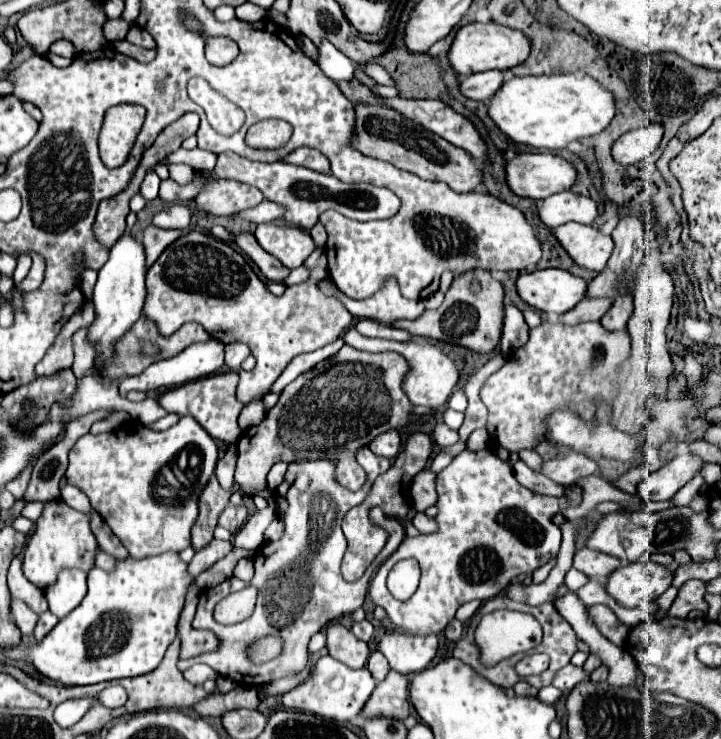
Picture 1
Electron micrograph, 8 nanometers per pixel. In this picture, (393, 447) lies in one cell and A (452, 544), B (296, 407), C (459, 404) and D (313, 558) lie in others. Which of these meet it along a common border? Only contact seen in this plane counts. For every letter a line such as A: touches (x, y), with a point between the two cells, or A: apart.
A: apart
B: touches (383, 433)
C: apart
D: touches (379, 455)

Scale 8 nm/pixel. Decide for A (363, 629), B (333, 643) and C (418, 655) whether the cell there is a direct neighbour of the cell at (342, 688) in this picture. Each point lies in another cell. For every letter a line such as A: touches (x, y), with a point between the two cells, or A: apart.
A: apart
B: touches (345, 663)
C: apart

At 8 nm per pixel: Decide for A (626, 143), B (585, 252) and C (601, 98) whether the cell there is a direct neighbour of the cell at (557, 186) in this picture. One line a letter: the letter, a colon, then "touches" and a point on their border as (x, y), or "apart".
A: apart
B: apart
C: touches (554, 151)

